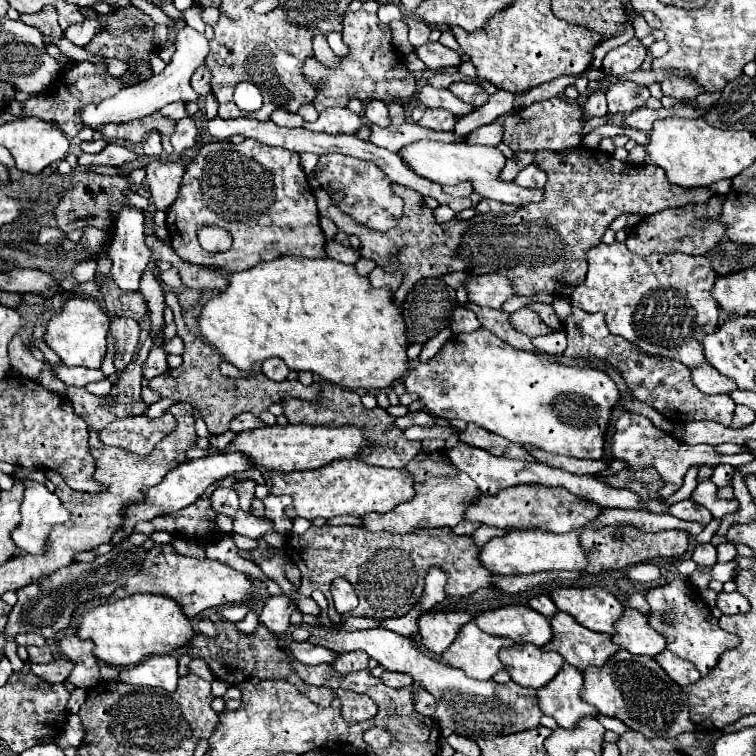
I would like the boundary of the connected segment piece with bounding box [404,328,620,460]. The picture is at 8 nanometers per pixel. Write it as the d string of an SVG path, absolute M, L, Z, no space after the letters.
M478 328L470 334L450 336L434 358L412 368L412 372L404 380L404 386L410 394L418 394L428 412L438 418L458 418L478 424L492 434L498 434L516 444L530 444L552 454L590 460L600 460L604 456L604 438L610 414L620 400L618 386L606 372L584 366L564 366L540 358L532 352L516 350L486 328Z

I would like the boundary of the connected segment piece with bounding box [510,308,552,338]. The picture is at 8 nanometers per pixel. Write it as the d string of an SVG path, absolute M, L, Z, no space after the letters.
M520 308L518 312L510 314L510 320L514 324L514 328L518 328L522 334L526 336L544 336L544 334L550 334L552 328L548 328L536 312L530 312L530 308Z

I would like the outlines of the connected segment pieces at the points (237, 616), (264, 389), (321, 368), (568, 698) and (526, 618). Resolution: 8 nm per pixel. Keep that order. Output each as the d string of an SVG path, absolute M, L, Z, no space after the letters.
M234 604L234 606L224 606L220 608L220 614L224 620L230 620L230 622L240 622L248 612L248 606L246 604Z
M168 292L166 294L166 304L174 310L174 322L178 326L178 336L184 340L184 352L182 352L182 366L176 370L168 370L162 376L156 376L154 380L148 382L152 390L156 390L162 398L170 398L174 402L188 402L194 404L202 412L202 418L212 435L221 435L230 428L230 420L242 412L252 412L258 416L264 412L270 404L280 402L284 396L292 398L302 398L302 400L316 400L316 394L320 390L320 384L314 382L312 386L302 386L298 380L284 380L284 382L272 382L262 372L258 374L248 374L246 378L226 378L220 374L220 354L200 336L192 334L182 318L176 294Z
M280 256L246 272L236 272L230 278L228 290L206 302L198 324L200 334L224 356L224 360L246 372L254 362L278 356L290 370L308 370L342 388L366 390L388 388L408 372L408 334L400 308L394 304L394 292L388 288L370 288L370 280L358 276L354 266L332 258Z
M564 664L554 680L536 690L538 706L546 716L552 716L562 728L574 728L584 716L598 716L598 710L580 698L582 672Z
M512 604L496 610L480 612L476 618L480 630L492 636L508 636L518 644L534 644L542 648L552 638L552 628L548 618L534 612L528 606Z

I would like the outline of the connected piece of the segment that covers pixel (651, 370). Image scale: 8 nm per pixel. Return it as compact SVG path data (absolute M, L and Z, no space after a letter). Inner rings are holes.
M574 308L572 314L562 324L564 324L566 336L568 336L568 346L564 350L564 356L568 356L568 358L596 356L596 358L608 360L622 372L622 378L630 386L634 398L652 406L668 420L672 420L676 424L684 424L684 422L692 422L692 420L714 420L724 426L730 426L736 404L728 394L718 394L718 396L702 394L692 384L690 370L686 366L682 366L678 360L648 356L642 350L638 350L632 342L624 340L622 336L612 336L606 330L602 312L586 314L586 312L580 312L578 308Z

